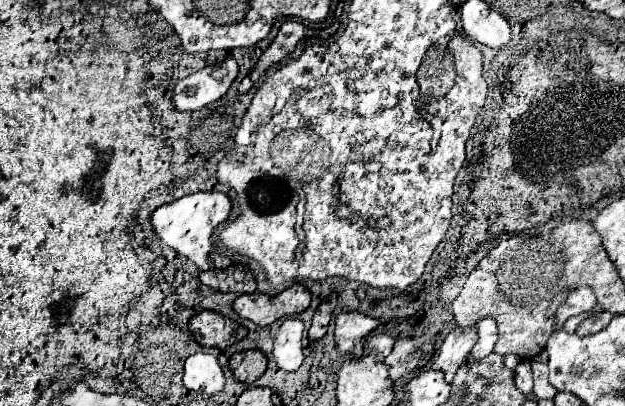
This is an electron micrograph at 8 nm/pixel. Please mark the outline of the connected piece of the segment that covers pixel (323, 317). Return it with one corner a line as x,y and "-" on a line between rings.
315,312
313,324
311,324
311,328
309,328
309,338
311,338
311,340
323,338
325,332
327,332
329,320
331,320
331,314
329,314
329,312

